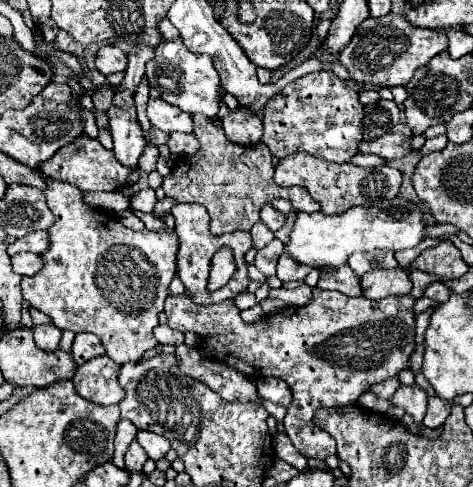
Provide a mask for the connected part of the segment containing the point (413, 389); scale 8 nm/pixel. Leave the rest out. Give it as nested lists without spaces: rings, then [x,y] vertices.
[[[412,384],[412,386],[400,386],[398,390],[396,390],[396,394],[392,396],[392,404],[396,404],[396,406],[402,406],[416,422],[422,422],[422,418],[424,418],[424,412],[426,412],[426,392],[420,388],[420,386],[416,386],[416,384]]]

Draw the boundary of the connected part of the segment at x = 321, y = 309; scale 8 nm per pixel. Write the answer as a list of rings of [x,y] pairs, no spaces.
[[[314,288],[312,302],[308,306],[288,306],[280,314],[264,316],[254,324],[244,324],[240,318],[240,310],[228,302],[220,302],[214,306],[196,306],[188,294],[184,296],[168,296],[164,312],[168,316],[168,326],[180,332],[194,332],[200,338],[200,344],[206,344],[210,356],[218,356],[218,360],[234,366],[238,372],[250,378],[282,378],[292,390],[292,404],[288,406],[288,414],[300,418],[284,418],[284,430],[298,452],[306,458],[324,460],[336,452],[334,438],[320,430],[312,418],[316,408],[322,406],[346,406],[354,404],[362,392],[370,386],[384,382],[390,376],[396,376],[400,370],[410,368],[410,354],[414,350],[414,304],[412,296],[388,296],[384,300],[368,300],[368,298],[352,298],[342,292],[326,292]]]

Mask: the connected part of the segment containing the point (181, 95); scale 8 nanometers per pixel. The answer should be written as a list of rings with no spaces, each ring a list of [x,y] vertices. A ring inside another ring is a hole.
[[[172,40],[172,48],[164,50],[164,44],[156,48],[156,58],[146,66],[146,78],[152,88],[162,94],[162,100],[178,106],[182,112],[188,114],[204,114],[206,118],[214,118],[220,110],[220,76],[212,64],[208,54],[192,54],[184,50],[180,40]]]

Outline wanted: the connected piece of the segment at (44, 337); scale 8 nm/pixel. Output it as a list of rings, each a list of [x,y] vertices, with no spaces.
[[[40,324],[40,326],[34,326],[32,332],[34,332],[34,340],[36,340],[38,348],[48,350],[48,352],[58,348],[62,332],[56,326],[52,326],[52,324]]]

